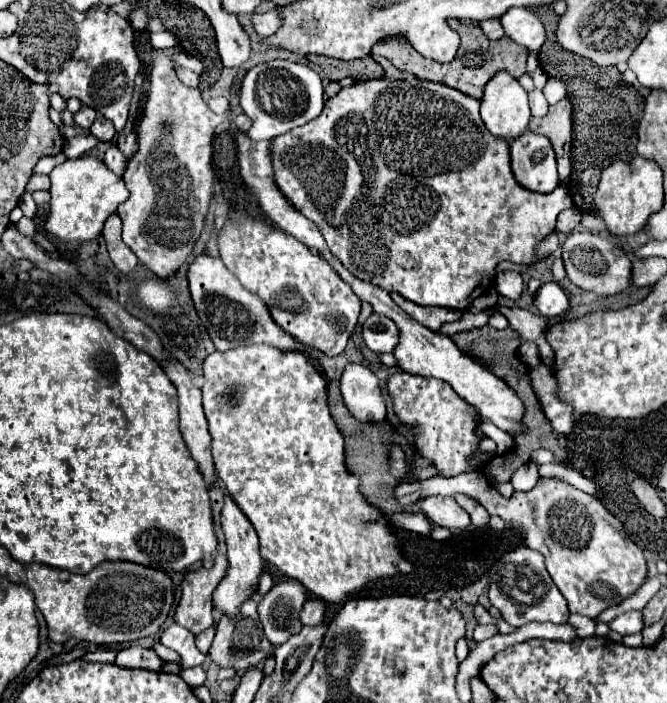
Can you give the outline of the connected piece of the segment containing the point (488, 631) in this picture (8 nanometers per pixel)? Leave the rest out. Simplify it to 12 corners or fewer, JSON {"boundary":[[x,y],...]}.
{"boundary":[[477,625],[473,639],[485,641],[497,635],[495,625]]}

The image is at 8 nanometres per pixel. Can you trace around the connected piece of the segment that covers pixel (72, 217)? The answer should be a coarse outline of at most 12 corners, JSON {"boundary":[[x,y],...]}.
{"boundary":[[95,157],[51,173],[43,231],[93,241],[129,191]]}

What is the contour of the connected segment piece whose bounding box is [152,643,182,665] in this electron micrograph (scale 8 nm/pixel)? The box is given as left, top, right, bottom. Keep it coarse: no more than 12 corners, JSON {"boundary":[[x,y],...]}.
{"boundary":[[158,643],[152,649],[165,661],[182,664],[179,654]]}

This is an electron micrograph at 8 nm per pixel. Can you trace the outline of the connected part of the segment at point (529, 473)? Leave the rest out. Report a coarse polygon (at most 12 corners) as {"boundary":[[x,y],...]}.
{"boundary":[[525,463],[513,477],[515,491],[531,491],[539,481],[537,465]]}

